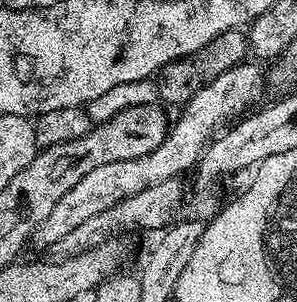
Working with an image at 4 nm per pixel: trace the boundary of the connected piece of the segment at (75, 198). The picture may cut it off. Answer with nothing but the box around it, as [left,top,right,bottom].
[32,61,263,251]

